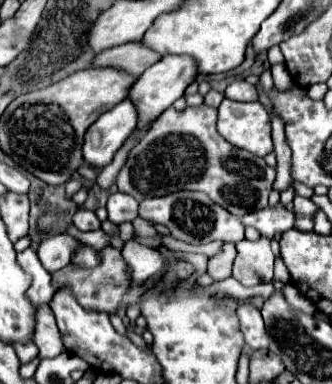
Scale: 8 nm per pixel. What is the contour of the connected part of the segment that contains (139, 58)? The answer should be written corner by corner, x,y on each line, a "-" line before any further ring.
125,43
95,55
91,67
115,67
133,77
139,77
149,65
153,65
159,59
161,57
155,51
143,47
141,43

